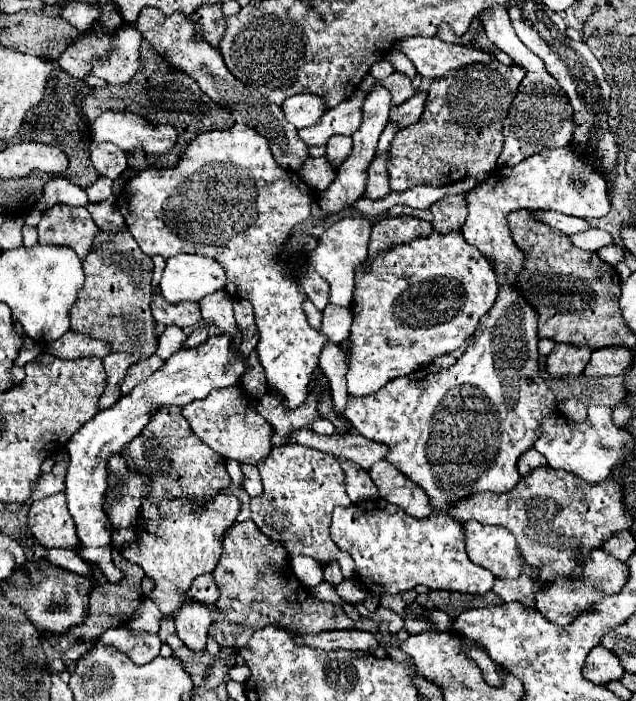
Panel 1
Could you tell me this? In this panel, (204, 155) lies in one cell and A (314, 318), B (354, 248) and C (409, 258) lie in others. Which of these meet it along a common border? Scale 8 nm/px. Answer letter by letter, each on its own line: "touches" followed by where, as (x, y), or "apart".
A: touches (307, 318)
B: touches (338, 305)
C: touches (352, 321)

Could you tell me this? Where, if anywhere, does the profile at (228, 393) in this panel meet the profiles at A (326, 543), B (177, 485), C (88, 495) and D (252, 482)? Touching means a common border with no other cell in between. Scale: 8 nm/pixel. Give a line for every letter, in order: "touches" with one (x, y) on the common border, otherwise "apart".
A: touches (265, 456)
B: touches (200, 437)
C: touches (209, 394)
D: touches (249, 463)

